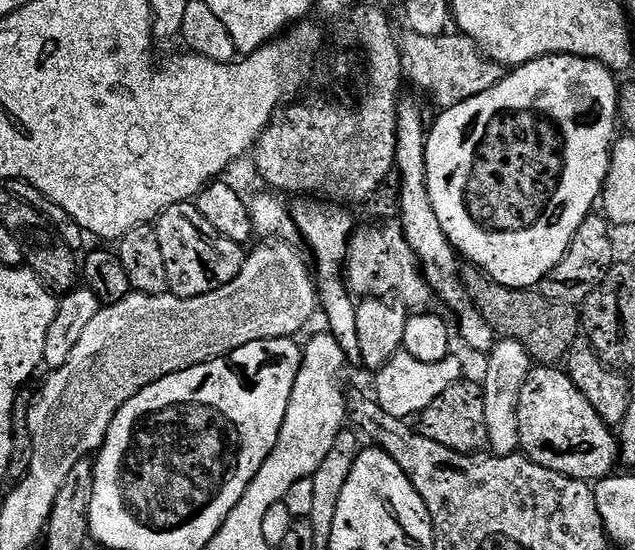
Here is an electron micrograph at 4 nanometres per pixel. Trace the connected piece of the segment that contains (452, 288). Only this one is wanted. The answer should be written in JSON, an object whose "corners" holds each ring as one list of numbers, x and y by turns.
{"corners":[[402,103,397,109,397,162,395,165,401,191,399,223,407,242,417,252,417,262,421,266,425,281,433,290,434,297,438,301,442,300,451,311,457,312,457,320,461,323,461,336,465,339,466,346,482,354,488,354,493,351,495,333,473,303,465,287,462,276,463,264,459,259,459,253,447,238,447,234,443,234,443,226,439,226,435,206,431,206,431,194,427,190,426,135,427,120,425,124,420,110,413,104]]}

